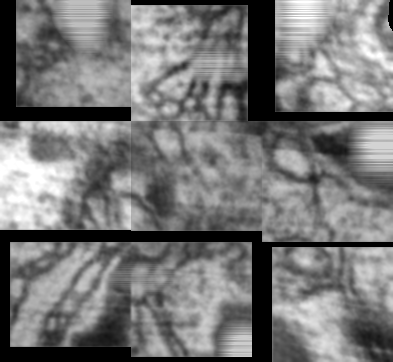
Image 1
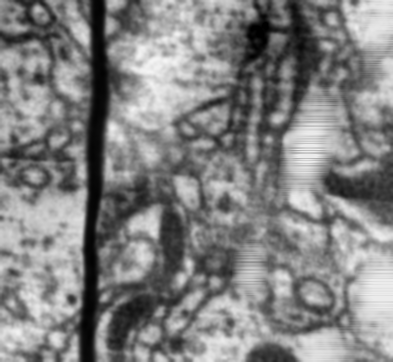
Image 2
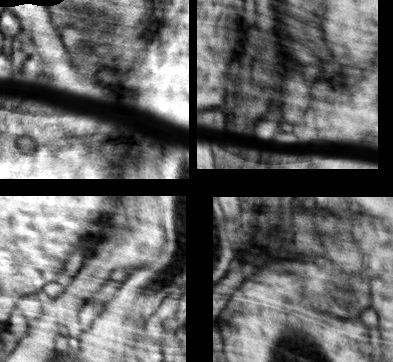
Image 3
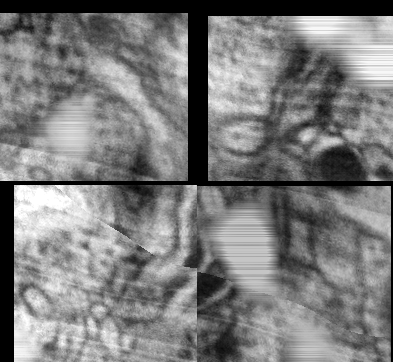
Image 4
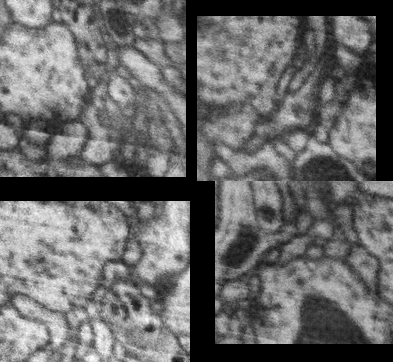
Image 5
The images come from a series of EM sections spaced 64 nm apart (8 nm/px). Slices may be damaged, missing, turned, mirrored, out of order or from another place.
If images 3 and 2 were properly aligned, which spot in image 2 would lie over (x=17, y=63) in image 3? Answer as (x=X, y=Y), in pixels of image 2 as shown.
(x=57, y=49)

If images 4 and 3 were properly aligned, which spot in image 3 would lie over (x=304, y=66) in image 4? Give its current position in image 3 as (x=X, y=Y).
(x=244, y=48)

